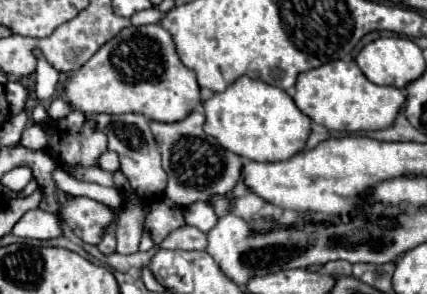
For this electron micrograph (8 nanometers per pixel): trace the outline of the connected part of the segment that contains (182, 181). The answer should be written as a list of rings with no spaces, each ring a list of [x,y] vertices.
[[[201,108],[193,110],[185,120],[163,124],[151,122],[151,132],[155,136],[159,154],[163,158],[163,170],[167,172],[167,188],[165,194],[179,206],[187,208],[193,202],[205,202],[215,194],[229,194],[235,184],[241,180],[243,160],[241,156],[223,148],[213,136],[203,132],[205,114]]]

